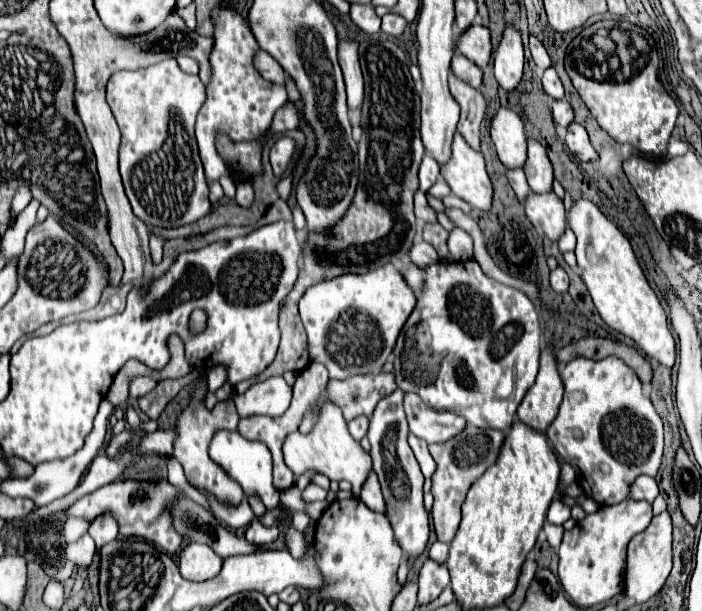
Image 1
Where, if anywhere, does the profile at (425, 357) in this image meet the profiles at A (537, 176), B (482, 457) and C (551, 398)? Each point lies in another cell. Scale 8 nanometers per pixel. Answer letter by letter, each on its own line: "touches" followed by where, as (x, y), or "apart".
A: apart
B: touches (488, 427)
C: touches (533, 383)

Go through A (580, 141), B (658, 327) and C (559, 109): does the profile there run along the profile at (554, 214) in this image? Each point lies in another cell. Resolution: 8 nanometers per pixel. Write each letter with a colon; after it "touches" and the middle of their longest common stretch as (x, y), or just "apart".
A: apart
B: touches (566, 219)
C: apart

